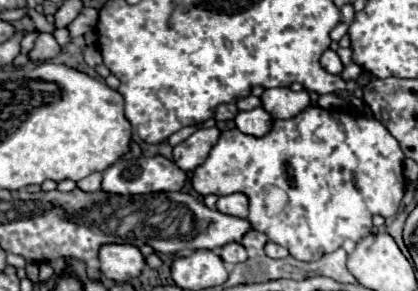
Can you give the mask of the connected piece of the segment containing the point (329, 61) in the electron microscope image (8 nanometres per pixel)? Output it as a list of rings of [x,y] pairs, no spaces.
[[[326,49],[324,53],[322,53],[322,57],[320,57],[320,63],[322,63],[322,67],[328,71],[328,73],[342,73],[342,63],[340,63],[340,57],[336,55],[336,51],[332,51],[332,49]]]

